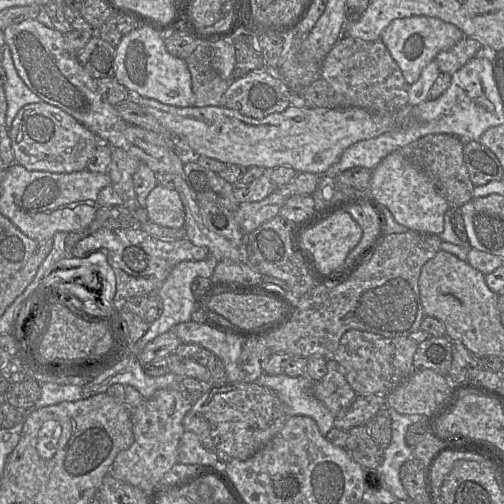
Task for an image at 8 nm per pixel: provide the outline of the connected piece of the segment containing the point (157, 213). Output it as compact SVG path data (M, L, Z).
M158 184L147 196L145 205L151 222L169 228L184 227L184 205L175 188Z

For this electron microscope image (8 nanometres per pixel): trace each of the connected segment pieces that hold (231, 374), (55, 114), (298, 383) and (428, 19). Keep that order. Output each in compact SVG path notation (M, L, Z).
M194 321L177 324L172 331L182 343L194 343L218 356L224 364L227 382L244 381L244 373L239 368L244 340L215 329L210 323Z
M44 101L23 106L15 116L9 137L15 162L30 171L71 173L87 168L100 142L96 135L57 106Z
M263 373L256 384L272 389L284 404L287 417L308 416L318 425L320 433L326 437L334 427L334 415L312 394L312 381L305 374L289 377L285 374Z
M410 16L394 19L382 32L380 40L398 64L405 80L411 85L416 82L424 67L437 54L461 41L465 34L457 26L431 16Z

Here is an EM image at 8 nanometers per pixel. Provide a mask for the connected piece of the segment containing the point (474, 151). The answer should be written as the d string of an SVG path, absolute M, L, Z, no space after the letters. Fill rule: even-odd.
M464 141L463 157L474 186L503 179L503 169L498 158L479 141Z

